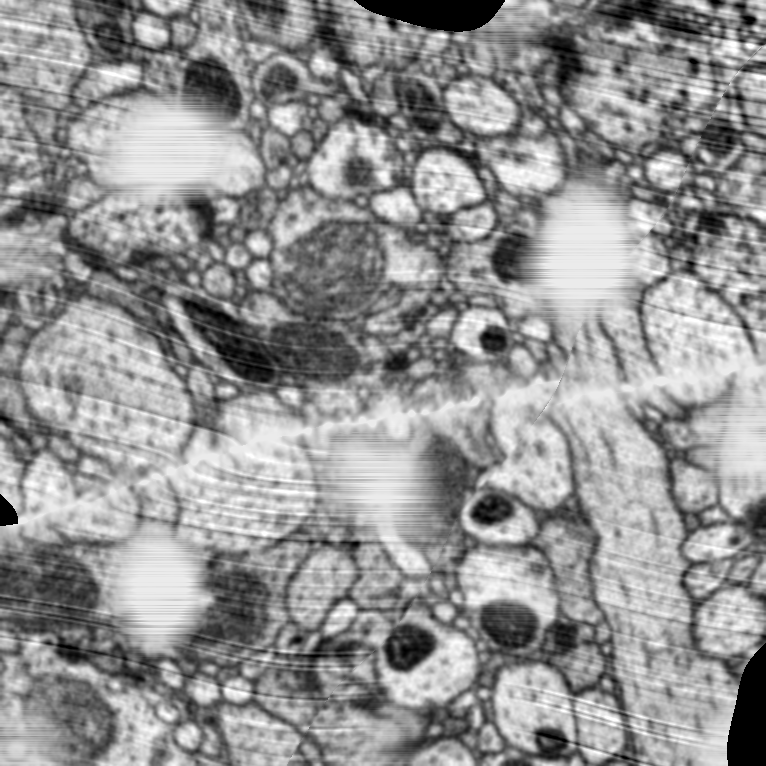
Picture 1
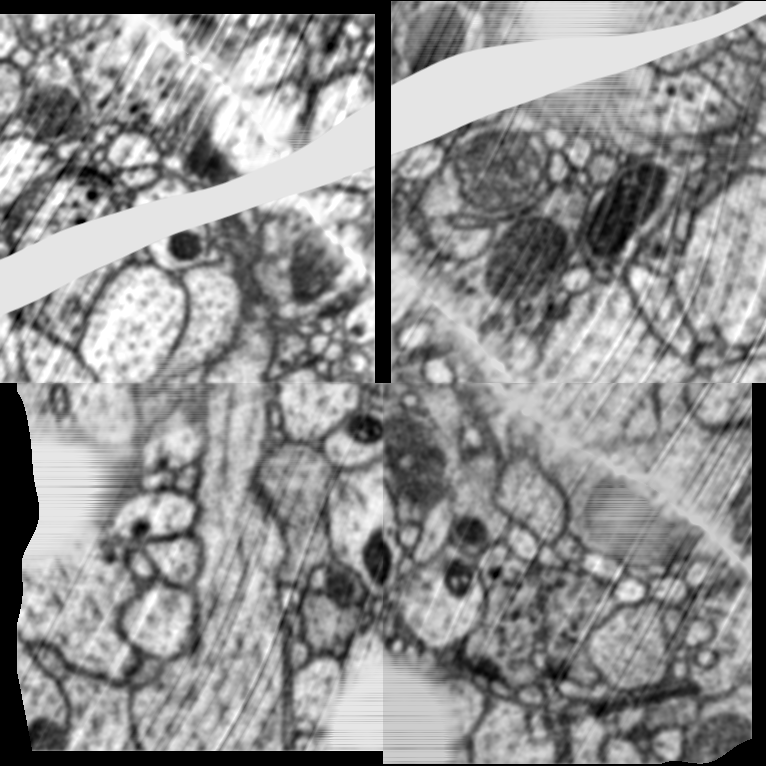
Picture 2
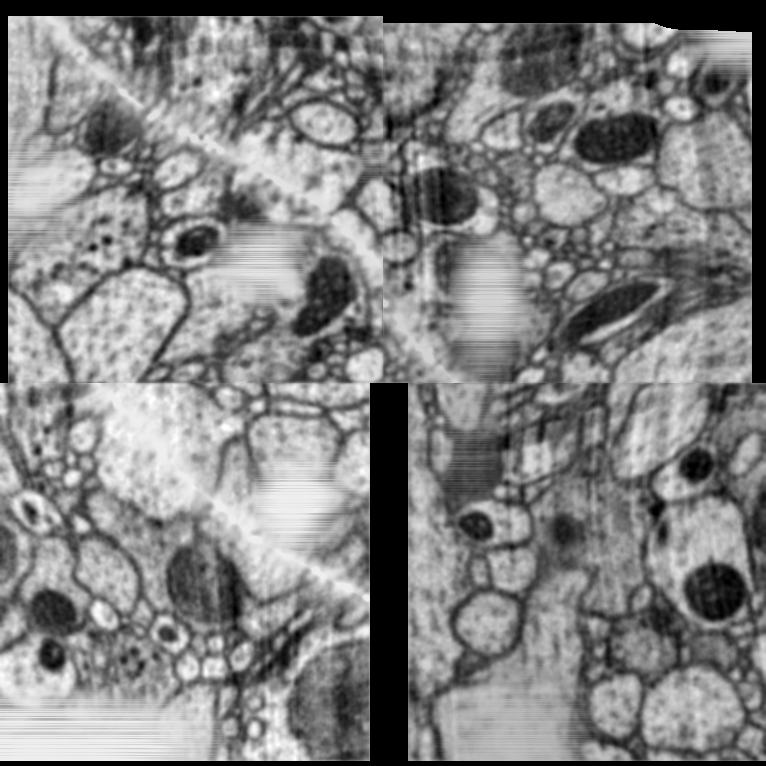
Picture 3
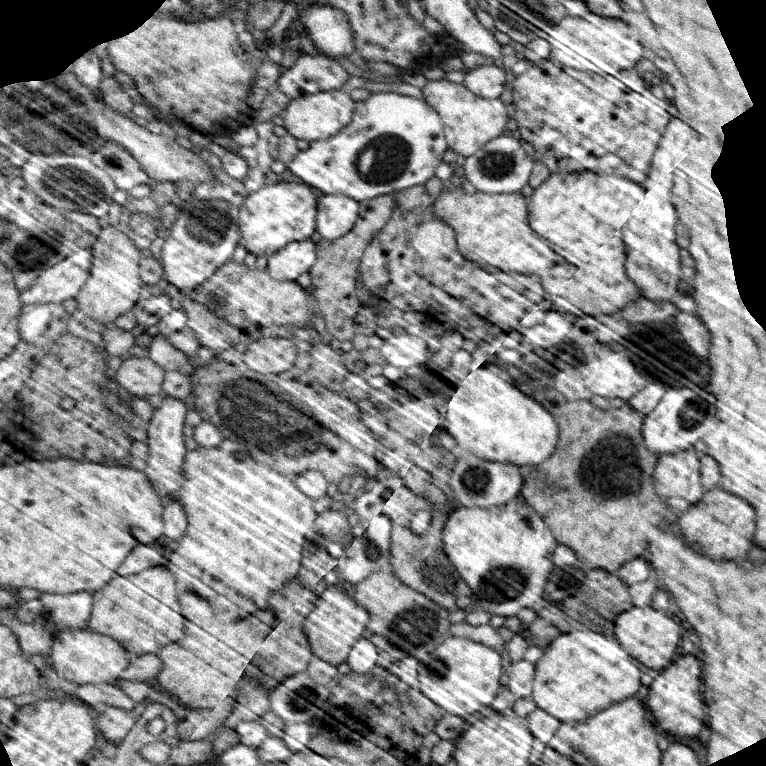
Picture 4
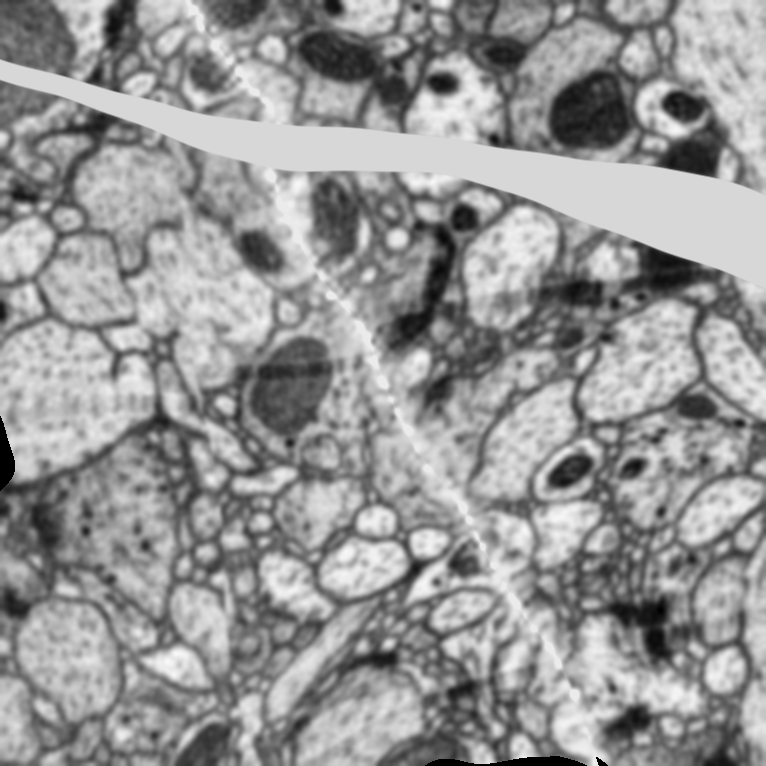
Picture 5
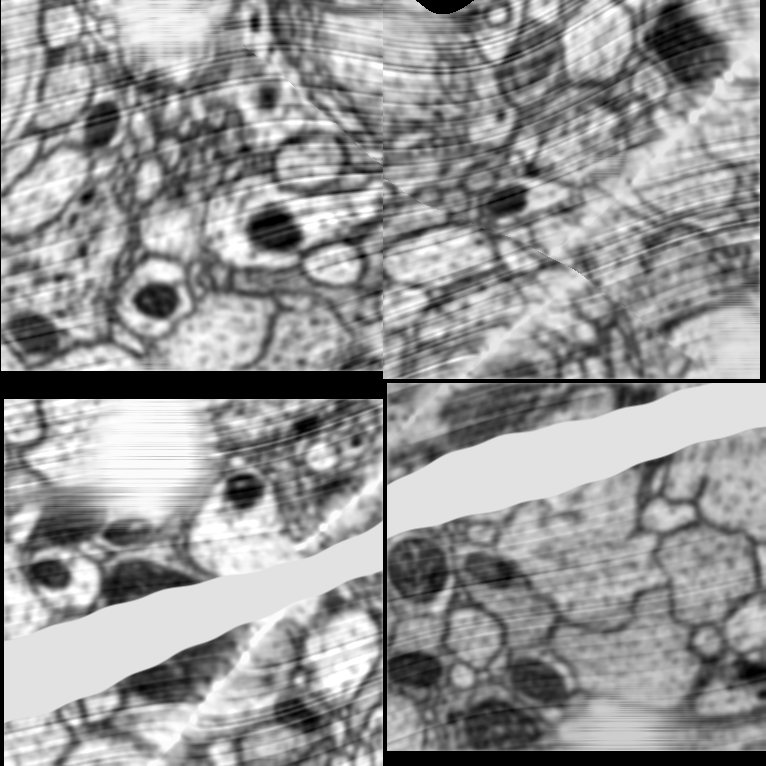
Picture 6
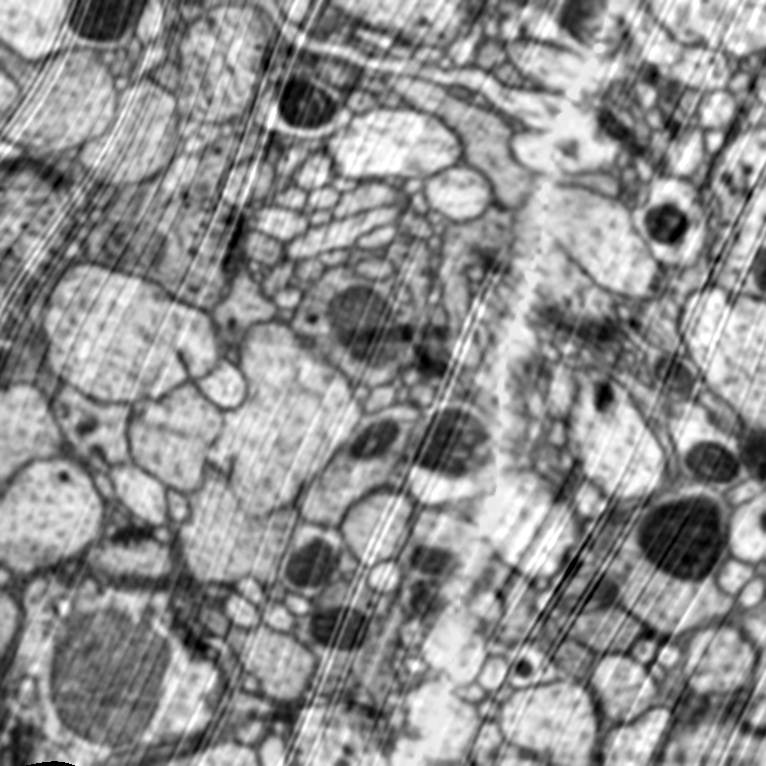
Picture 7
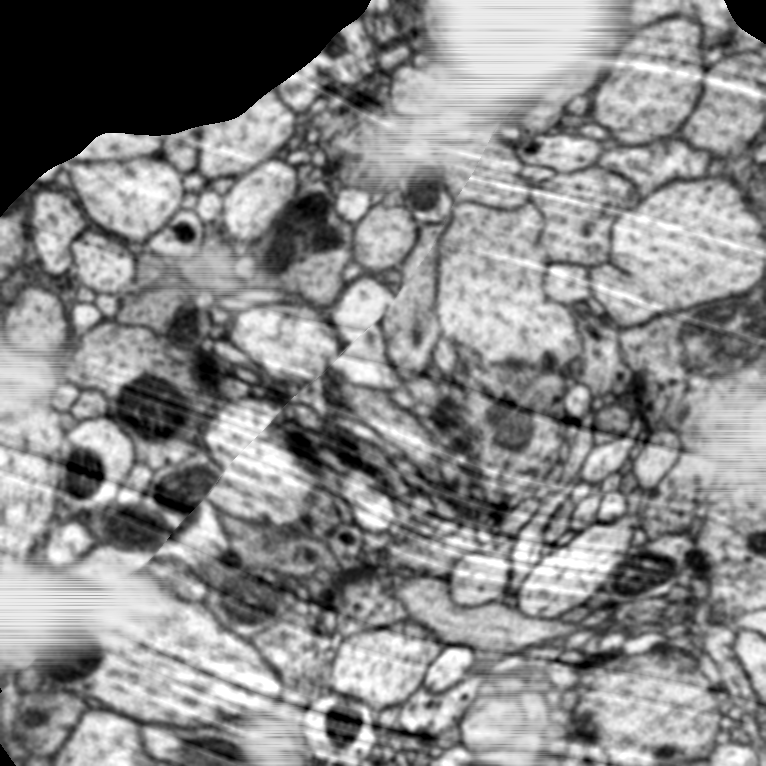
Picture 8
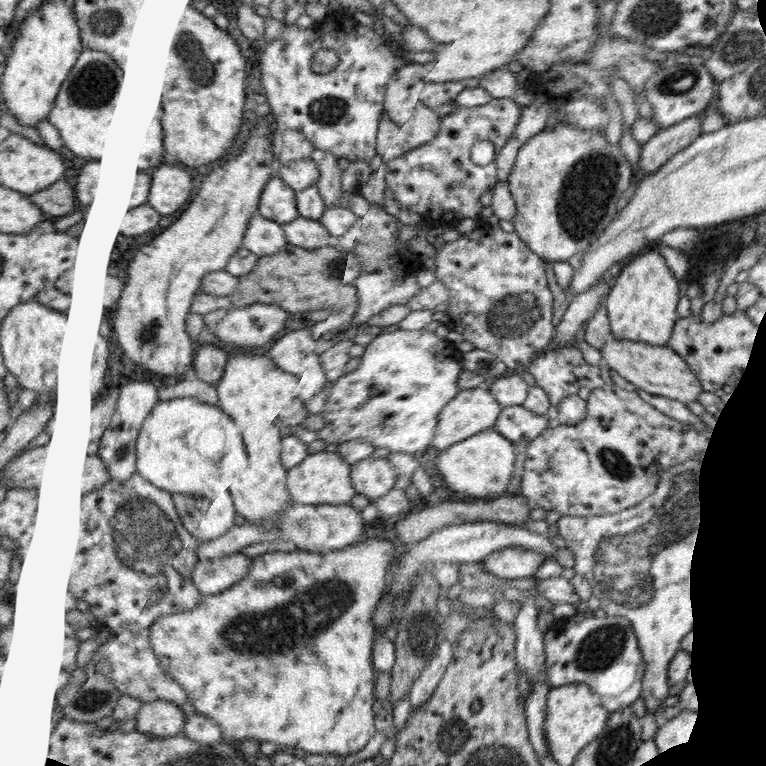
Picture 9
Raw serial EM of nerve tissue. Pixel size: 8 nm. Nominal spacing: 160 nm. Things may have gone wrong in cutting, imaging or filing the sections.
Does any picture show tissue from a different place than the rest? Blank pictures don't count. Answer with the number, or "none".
9

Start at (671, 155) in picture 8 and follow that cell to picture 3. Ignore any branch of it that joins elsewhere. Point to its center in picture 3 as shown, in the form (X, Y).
(349, 419)

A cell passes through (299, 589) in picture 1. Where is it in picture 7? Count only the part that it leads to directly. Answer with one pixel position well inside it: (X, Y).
(375, 528)

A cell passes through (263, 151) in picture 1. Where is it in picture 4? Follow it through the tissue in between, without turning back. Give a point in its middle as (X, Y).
(141, 221)

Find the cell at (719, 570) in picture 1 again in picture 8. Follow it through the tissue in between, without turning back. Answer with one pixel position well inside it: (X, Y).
(92, 403)

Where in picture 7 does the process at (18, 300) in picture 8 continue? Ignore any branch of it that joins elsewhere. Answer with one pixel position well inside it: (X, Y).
(717, 662)

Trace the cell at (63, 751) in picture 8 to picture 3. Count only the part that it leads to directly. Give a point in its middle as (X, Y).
(39, 376)

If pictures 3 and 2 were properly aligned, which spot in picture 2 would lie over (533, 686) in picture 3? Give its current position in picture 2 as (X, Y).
(238, 695)

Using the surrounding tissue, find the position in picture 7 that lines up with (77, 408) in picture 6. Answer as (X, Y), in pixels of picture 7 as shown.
(754, 324)

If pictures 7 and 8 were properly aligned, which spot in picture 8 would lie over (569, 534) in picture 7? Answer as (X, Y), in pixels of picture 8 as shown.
(241, 358)

